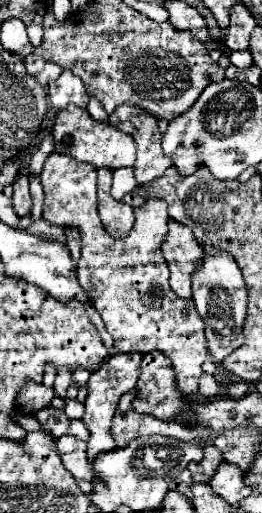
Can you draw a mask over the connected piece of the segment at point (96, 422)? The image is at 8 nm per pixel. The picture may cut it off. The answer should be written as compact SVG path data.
M114 353L110 355L110 359L90 375L90 381L88 381L88 397L86 397L86 415L84 415L84 423L90 431L90 439L88 439L88 461L92 463L100 453L108 453L108 451L114 451L118 449L116 441L112 439L112 431L110 431L110 425L112 425L112 417L116 413L116 405L118 405L118 399L128 393L132 387L136 387L136 381L138 381L138 375L140 375L140 361L142 361L142 355L144 353Z

